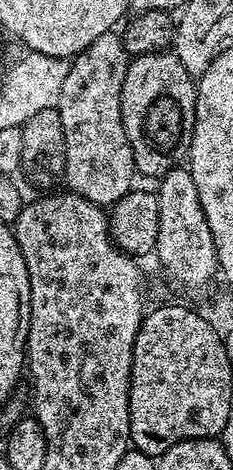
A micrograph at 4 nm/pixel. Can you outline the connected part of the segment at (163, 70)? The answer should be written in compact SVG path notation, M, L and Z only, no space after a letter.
M173 51L146 53L140 57L131 57L125 83L121 87L121 123L133 151L135 172L154 179L163 178L175 166L182 166L188 160L195 126L195 108L197 107L196 78L185 71L181 59Z

